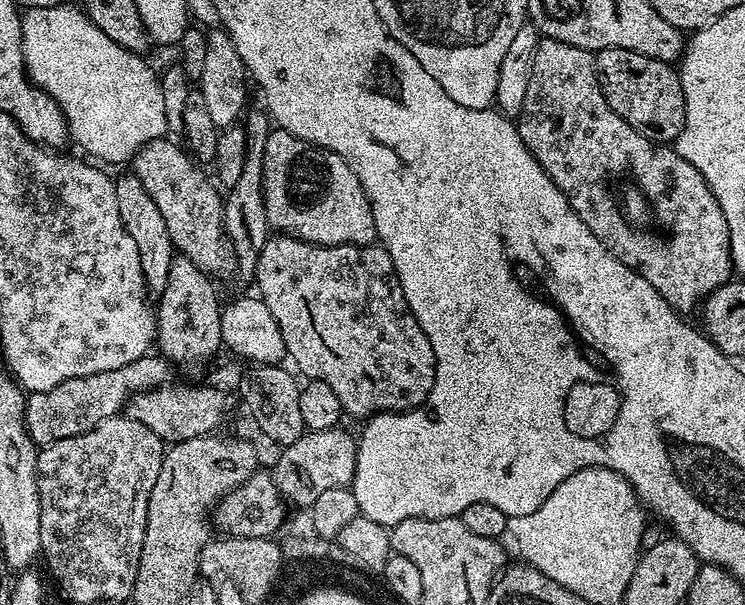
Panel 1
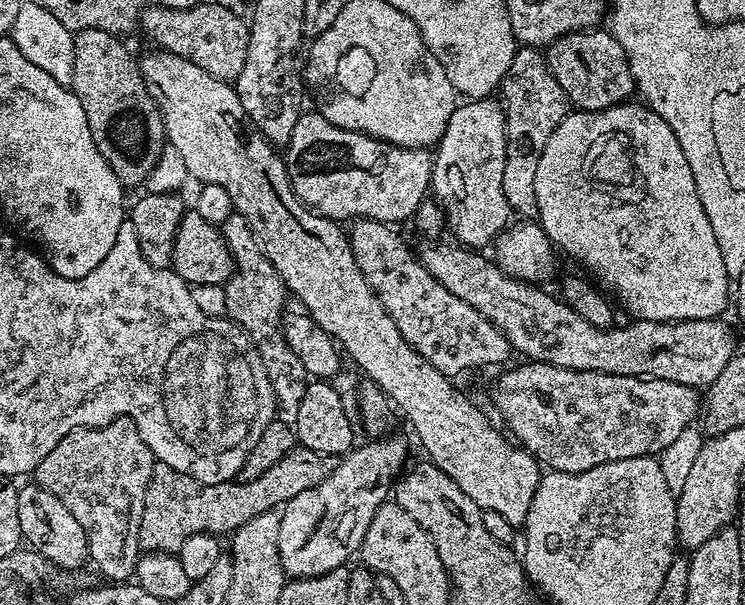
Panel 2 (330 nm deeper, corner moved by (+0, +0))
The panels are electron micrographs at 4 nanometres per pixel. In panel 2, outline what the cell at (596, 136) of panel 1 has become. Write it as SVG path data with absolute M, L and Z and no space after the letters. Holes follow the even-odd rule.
M527 46L517 47L514 54L514 62L510 62L510 70L504 76L502 85L502 107L504 109L504 121L508 127L508 145L506 146L506 174L502 178L502 190L506 194L506 202L517 217L532 218L536 216L536 175L538 174L538 162L546 142L550 142L550 134L558 130L558 126L564 121L570 111L568 95L558 86L558 78L550 74L550 66L543 51Z

